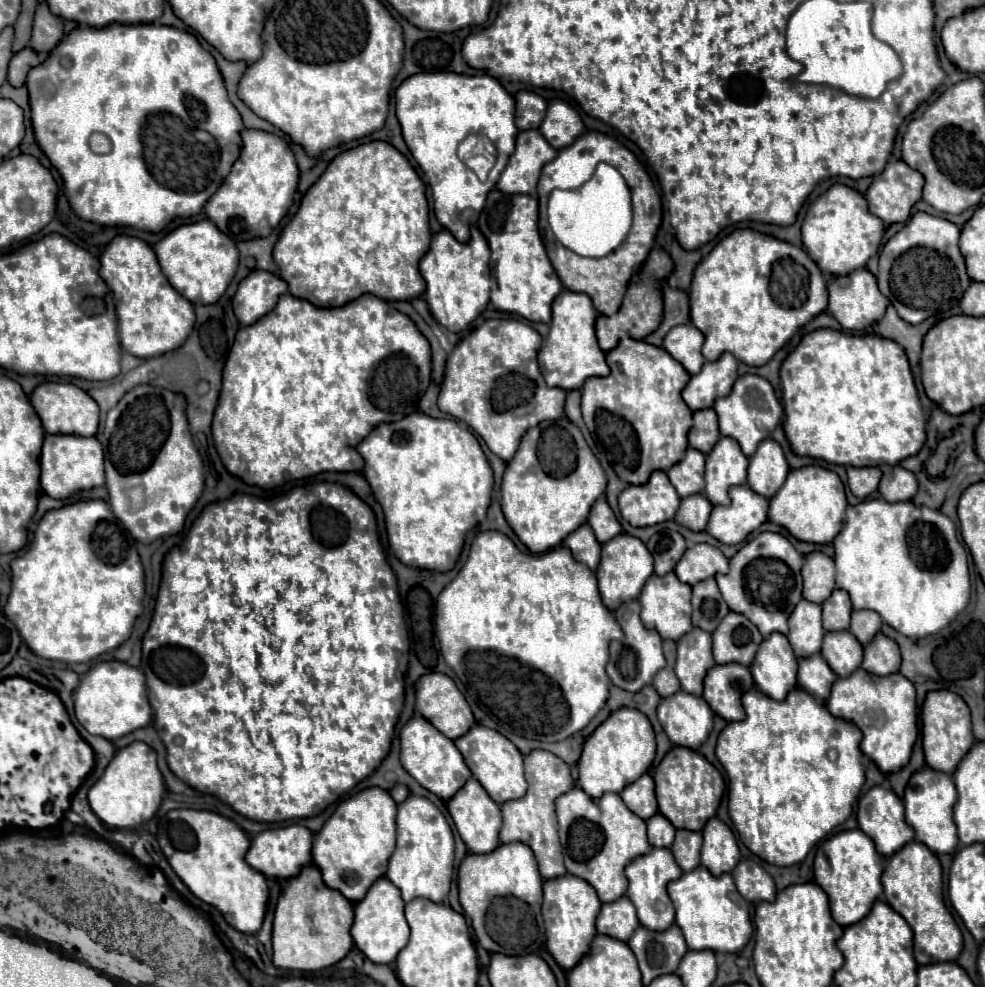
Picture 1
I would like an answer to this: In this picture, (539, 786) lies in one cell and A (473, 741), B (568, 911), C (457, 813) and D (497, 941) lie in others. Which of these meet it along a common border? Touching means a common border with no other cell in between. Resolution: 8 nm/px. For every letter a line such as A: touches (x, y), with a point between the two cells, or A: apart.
A: touches (526, 782)
B: touches (556, 877)
C: touches (501, 824)
D: touches (532, 852)

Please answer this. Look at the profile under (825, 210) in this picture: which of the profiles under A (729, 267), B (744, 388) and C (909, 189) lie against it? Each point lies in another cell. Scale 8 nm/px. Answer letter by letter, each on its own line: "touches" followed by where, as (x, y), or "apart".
A: touches (813, 261)
B: apart
C: touches (871, 212)

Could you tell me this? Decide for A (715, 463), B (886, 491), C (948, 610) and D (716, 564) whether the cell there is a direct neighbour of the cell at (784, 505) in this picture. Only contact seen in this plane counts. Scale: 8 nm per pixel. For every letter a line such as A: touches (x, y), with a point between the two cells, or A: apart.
A: apart
B: apart
C: touches (842, 525)
D: apart

